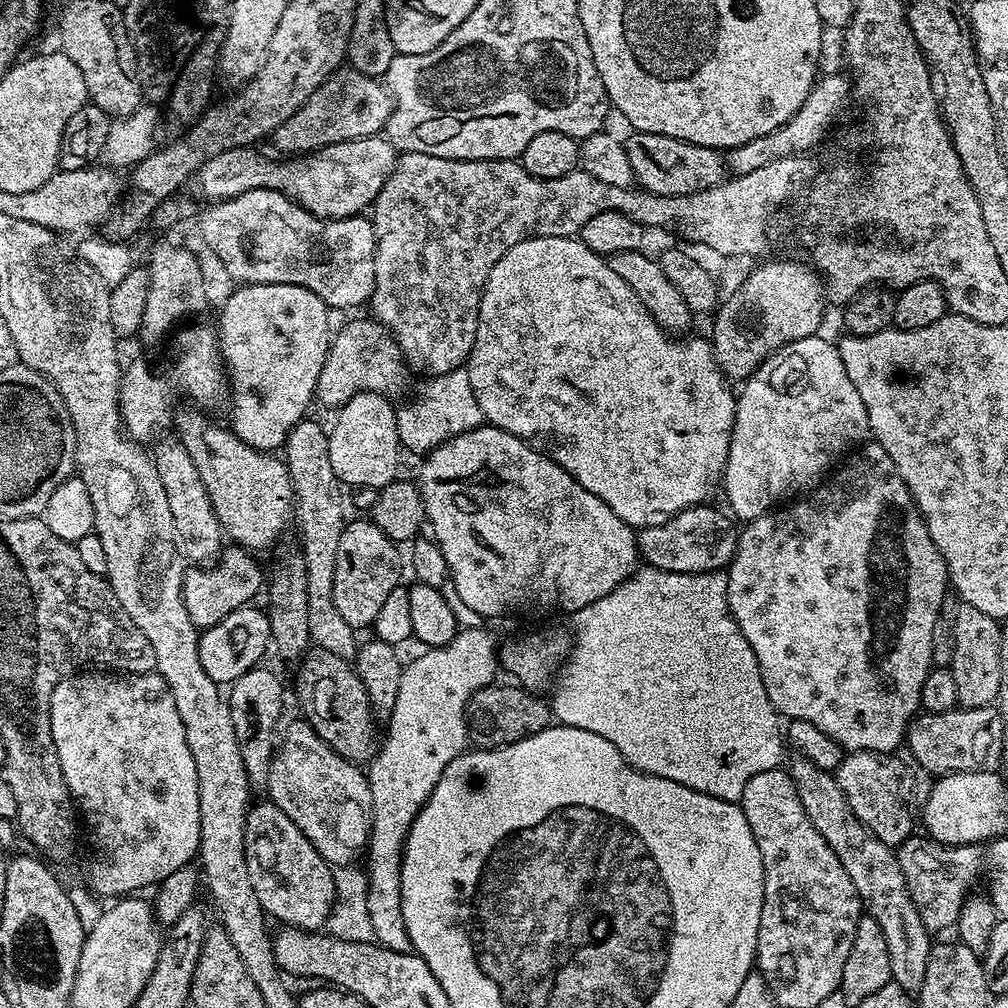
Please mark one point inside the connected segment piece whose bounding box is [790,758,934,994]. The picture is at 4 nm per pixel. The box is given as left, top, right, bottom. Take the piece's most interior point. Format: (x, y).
(872, 865)

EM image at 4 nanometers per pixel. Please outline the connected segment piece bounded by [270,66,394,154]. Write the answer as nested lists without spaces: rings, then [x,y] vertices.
[[[348,66],[343,70],[333,72],[328,77],[327,82],[318,86],[318,90],[314,90],[314,94],[310,94],[306,103],[294,115],[286,118],[286,122],[282,122],[282,126],[278,126],[278,130],[272,133],[270,140],[271,143],[276,143],[276,148],[280,154],[307,154],[334,142],[379,136],[388,127],[388,119],[392,114],[393,107],[391,92],[377,77],[367,76]]]

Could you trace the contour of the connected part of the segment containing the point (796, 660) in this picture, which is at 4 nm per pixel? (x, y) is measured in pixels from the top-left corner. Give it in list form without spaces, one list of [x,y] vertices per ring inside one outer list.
[[[865,442],[859,445],[823,483],[811,489],[803,498],[759,516],[757,520],[747,521],[739,529],[736,553],[726,571],[730,614],[738,622],[746,642],[750,642],[754,658],[758,658],[758,670],[762,674],[766,694],[781,717],[789,721],[811,722],[813,726],[818,726],[818,730],[830,734],[830,738],[834,738],[834,742],[838,742],[845,753],[895,753],[896,747],[905,743],[908,727],[921,711],[922,682],[926,682],[929,672],[934,667],[934,626],[942,619],[940,607],[944,604],[944,595],[950,592],[950,581],[946,562],[934,546],[924,516],[918,510],[906,482],[902,482],[902,474],[898,474],[890,454],[886,454],[886,450],[882,450],[878,443]]]

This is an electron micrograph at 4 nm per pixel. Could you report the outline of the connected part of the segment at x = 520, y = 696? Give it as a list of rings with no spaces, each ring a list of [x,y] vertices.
[[[493,682],[479,689],[470,698],[467,706],[468,740],[477,749],[505,748],[519,740],[530,738],[546,730],[554,720],[549,703],[539,695],[521,688],[515,683]]]

